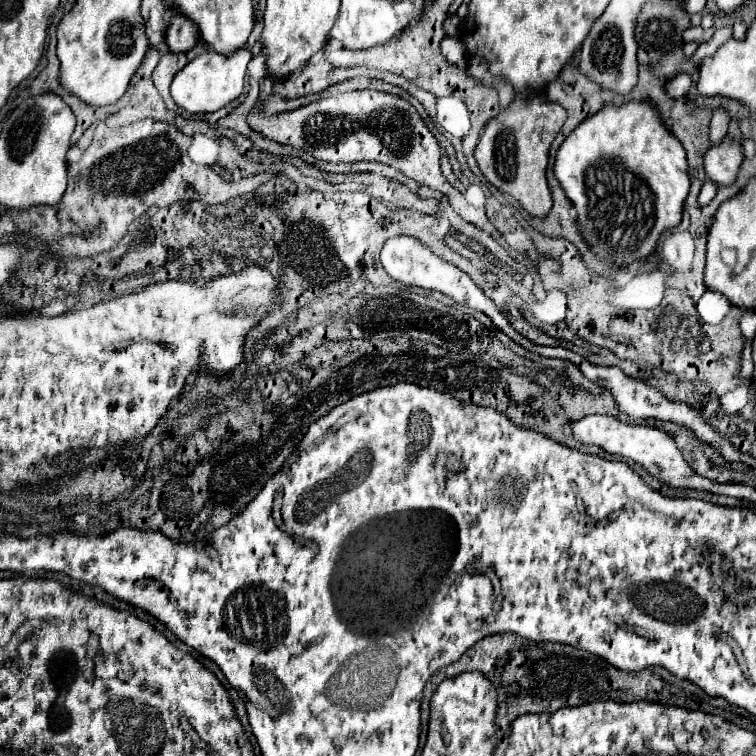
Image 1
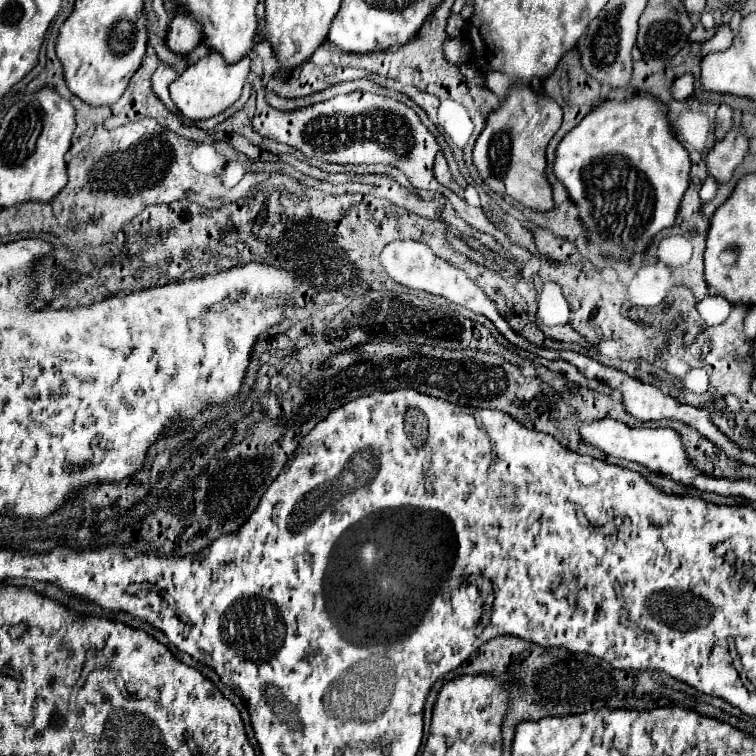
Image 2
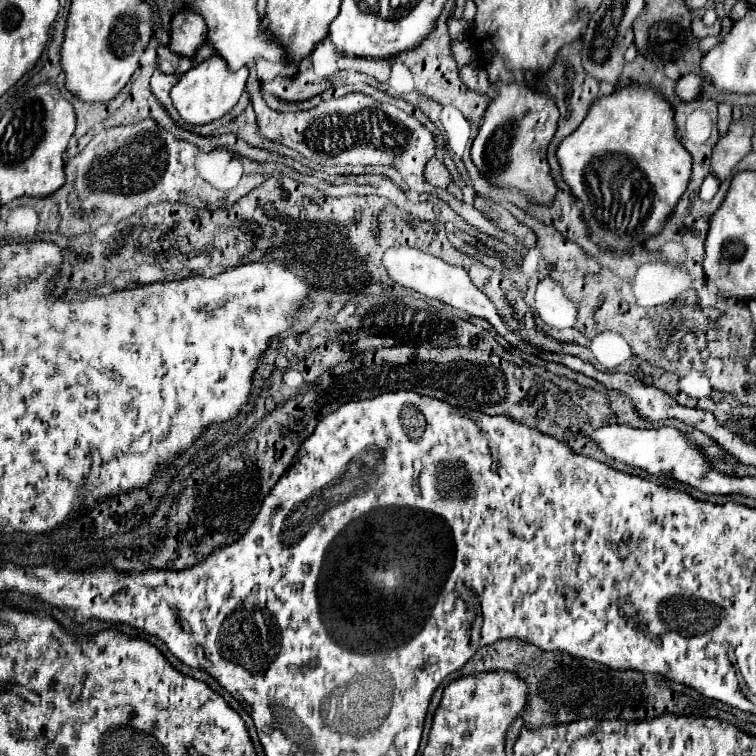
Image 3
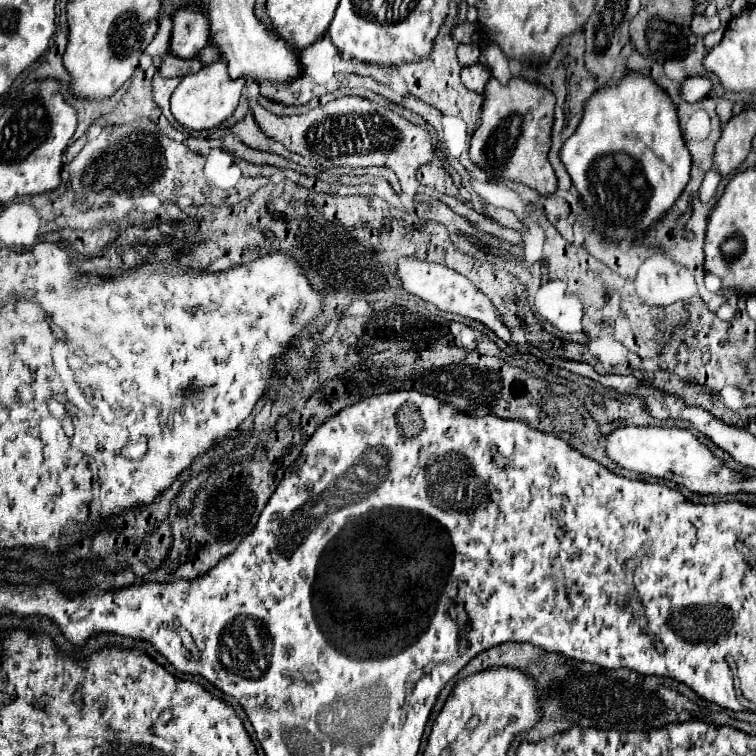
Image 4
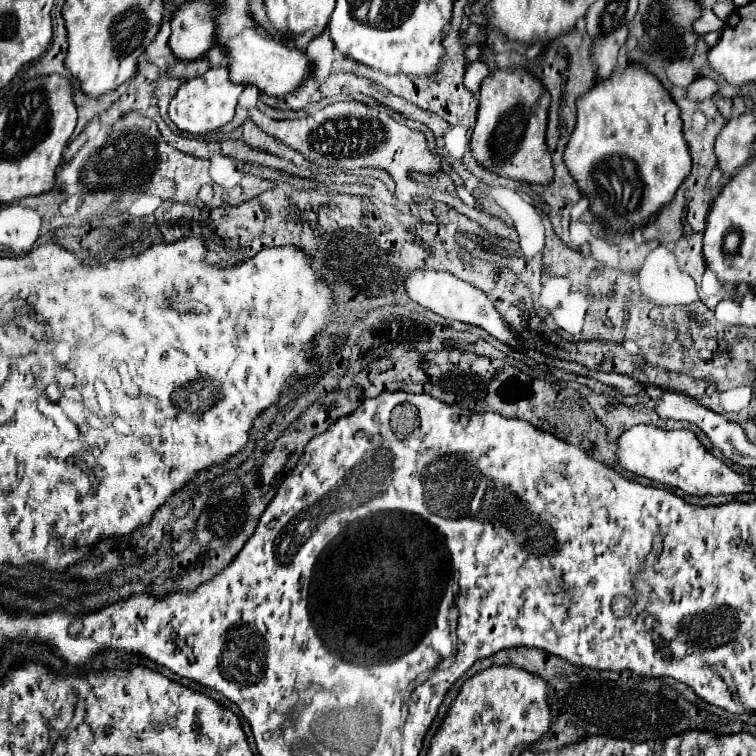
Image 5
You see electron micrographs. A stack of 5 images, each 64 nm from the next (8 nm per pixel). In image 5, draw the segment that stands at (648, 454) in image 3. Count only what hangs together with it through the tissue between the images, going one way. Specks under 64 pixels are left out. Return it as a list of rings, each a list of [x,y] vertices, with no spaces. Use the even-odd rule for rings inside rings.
[[[632,426],[616,440],[616,460],[628,472],[650,478],[660,484],[670,484],[686,494],[740,494],[752,492],[752,478],[728,468],[722,460],[714,458],[690,430],[660,430],[656,426]]]

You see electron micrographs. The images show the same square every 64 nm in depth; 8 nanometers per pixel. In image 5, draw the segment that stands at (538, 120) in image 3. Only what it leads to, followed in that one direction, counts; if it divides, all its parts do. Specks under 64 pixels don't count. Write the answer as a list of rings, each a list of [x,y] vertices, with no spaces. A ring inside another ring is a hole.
[[[526,70],[492,72],[480,88],[478,120],[470,142],[476,162],[498,176],[548,186],[554,180],[554,168],[546,146],[548,108],[548,90]]]

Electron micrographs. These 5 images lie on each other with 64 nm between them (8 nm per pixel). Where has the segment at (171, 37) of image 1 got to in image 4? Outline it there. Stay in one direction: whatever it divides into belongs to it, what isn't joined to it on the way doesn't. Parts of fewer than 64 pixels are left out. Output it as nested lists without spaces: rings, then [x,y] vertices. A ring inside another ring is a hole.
[[[182,8],[172,18],[172,54],[178,58],[196,58],[208,44],[210,24],[200,8]]]

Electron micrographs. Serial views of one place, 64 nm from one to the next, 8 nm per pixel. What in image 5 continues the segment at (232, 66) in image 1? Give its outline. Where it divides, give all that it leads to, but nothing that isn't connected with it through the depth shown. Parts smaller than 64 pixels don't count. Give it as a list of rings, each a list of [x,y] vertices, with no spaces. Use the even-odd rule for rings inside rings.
[[[212,66],[202,76],[196,76],[192,80],[180,84],[180,88],[168,108],[170,120],[182,132],[188,132],[188,134],[206,134],[206,132],[218,130],[234,118],[234,110],[236,110],[236,102],[238,102],[240,92],[242,92],[242,84],[230,82],[228,68]]]

